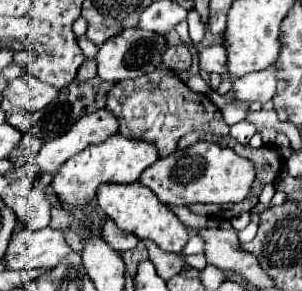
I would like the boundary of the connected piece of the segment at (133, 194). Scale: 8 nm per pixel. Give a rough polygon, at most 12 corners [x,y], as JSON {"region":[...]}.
{"region":[[101,184],[97,202],[121,228],[181,254],[187,228],[151,192]]}

